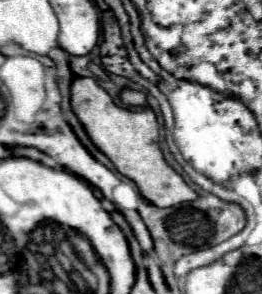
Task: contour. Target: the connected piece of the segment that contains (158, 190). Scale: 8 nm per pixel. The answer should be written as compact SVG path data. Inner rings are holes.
M75 77L71 85L71 107L77 119L83 123L91 141L111 159L117 171L135 181L141 195L157 207L171 207L197 197L197 193L185 183L185 179L163 159L159 149L159 123L155 113L147 107L143 111L131 111L113 103L109 93L97 85L93 77Z

